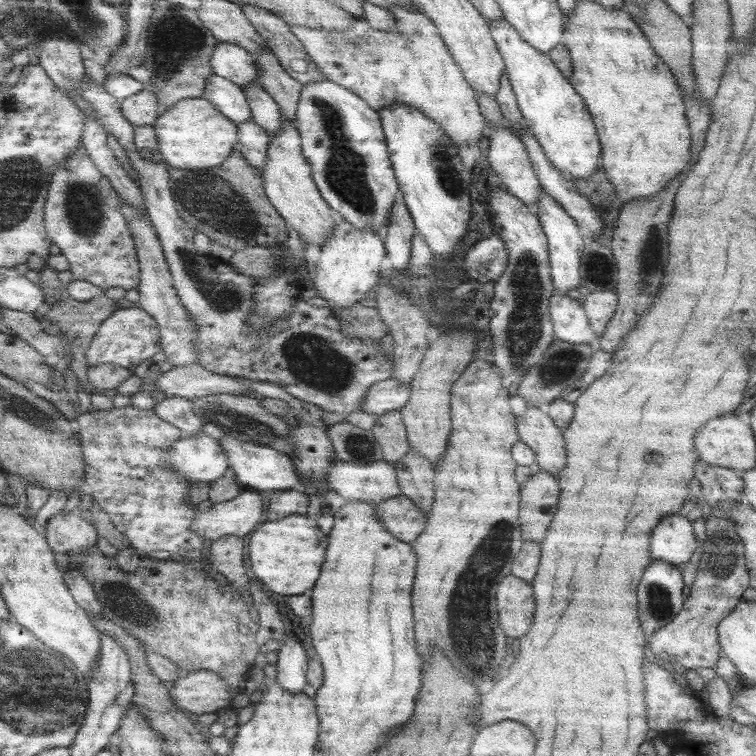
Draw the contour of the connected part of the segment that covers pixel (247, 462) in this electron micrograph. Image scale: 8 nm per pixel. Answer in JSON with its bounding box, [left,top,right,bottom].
[219,438,301,492]

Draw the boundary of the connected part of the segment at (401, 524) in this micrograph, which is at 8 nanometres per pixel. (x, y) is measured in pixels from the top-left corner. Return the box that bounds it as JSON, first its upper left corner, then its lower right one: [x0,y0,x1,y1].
[375,494,427,546]

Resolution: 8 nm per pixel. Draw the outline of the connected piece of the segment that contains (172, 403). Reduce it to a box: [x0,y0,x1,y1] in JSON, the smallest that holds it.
[153,396,205,438]

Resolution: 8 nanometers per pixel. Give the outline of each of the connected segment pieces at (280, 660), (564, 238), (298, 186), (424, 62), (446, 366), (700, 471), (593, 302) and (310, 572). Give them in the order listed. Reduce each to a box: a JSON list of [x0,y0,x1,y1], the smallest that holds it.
[[271,636,309,696],[537,190,583,296],[261,118,337,246],[289,6,485,154],[399,328,475,470],[647,460,749,672],[583,290,617,338],[247,514,327,618]]

